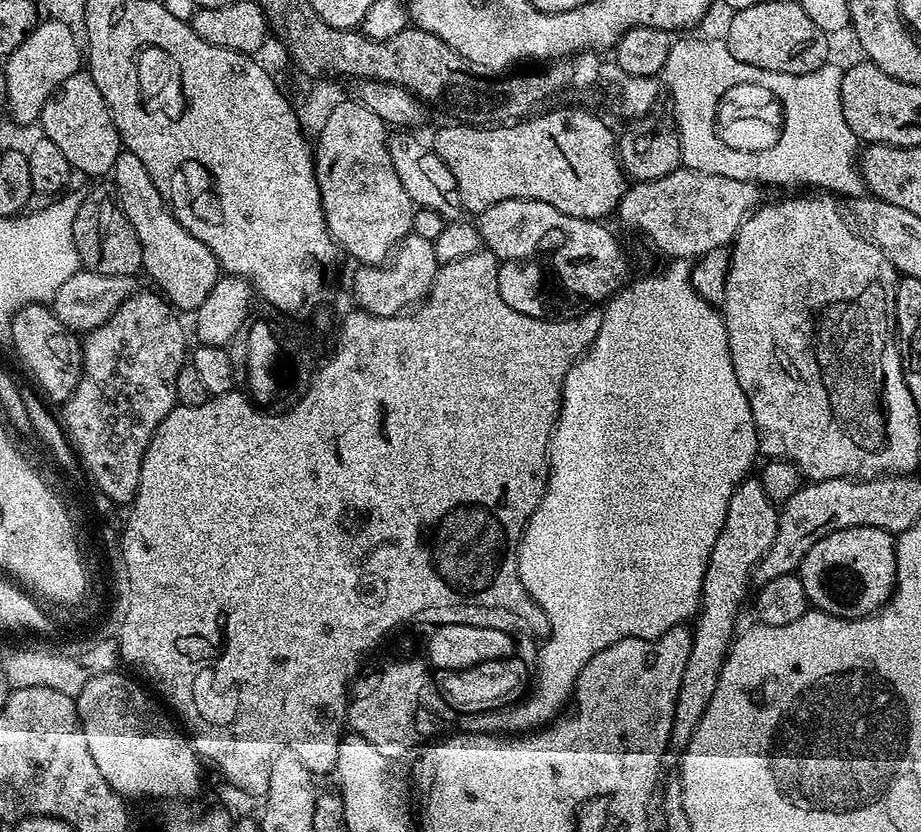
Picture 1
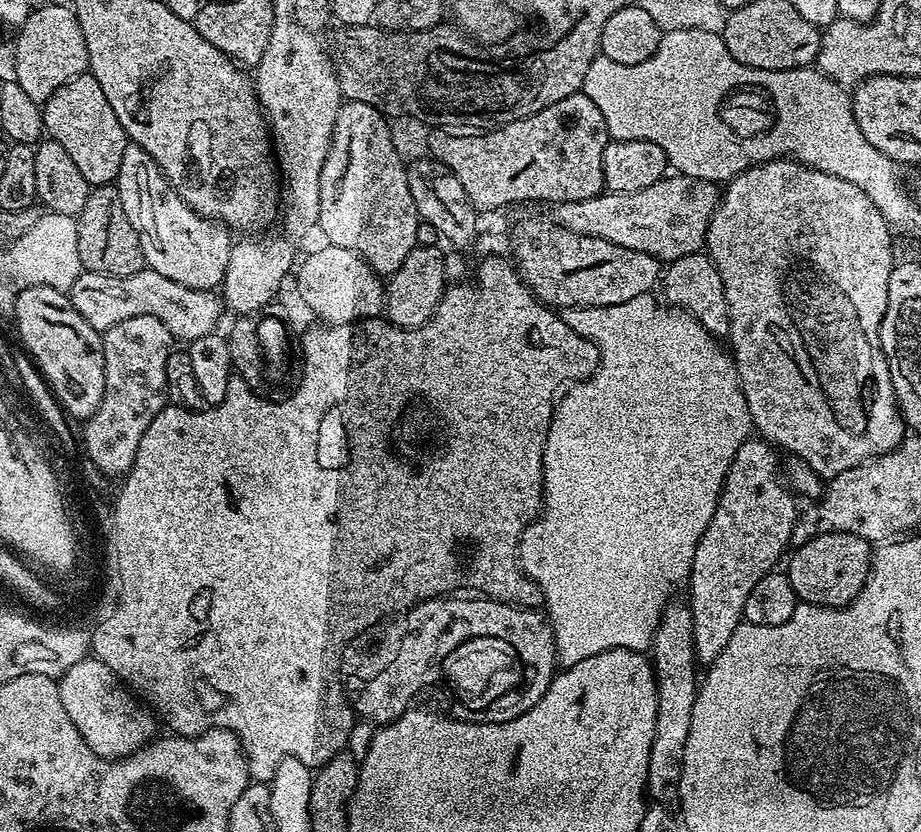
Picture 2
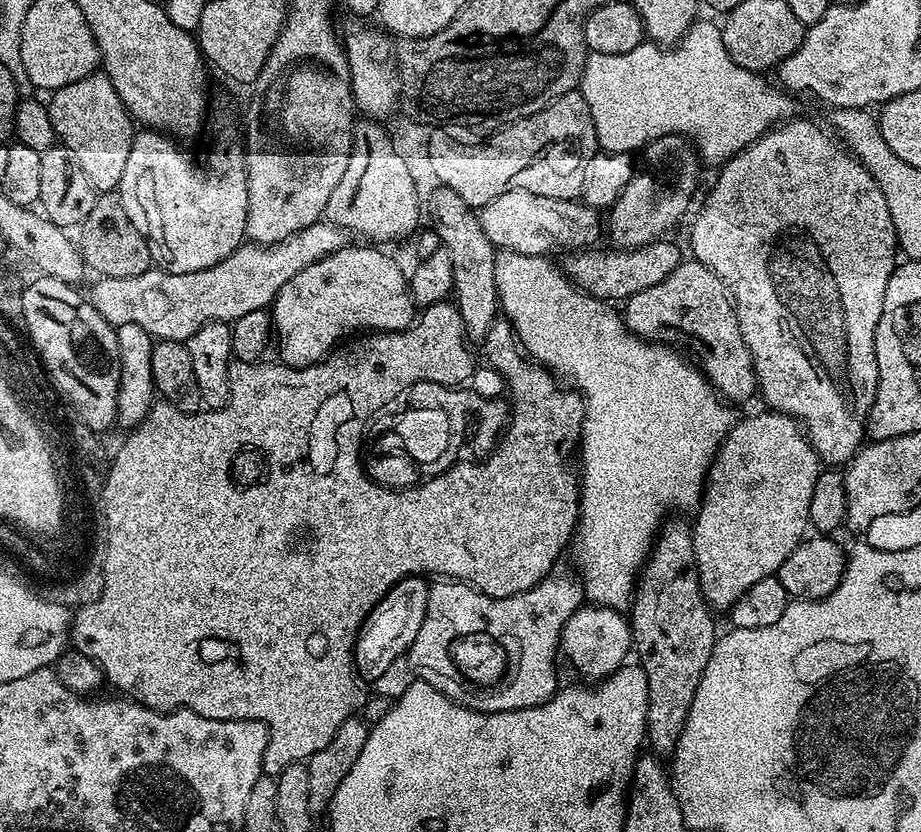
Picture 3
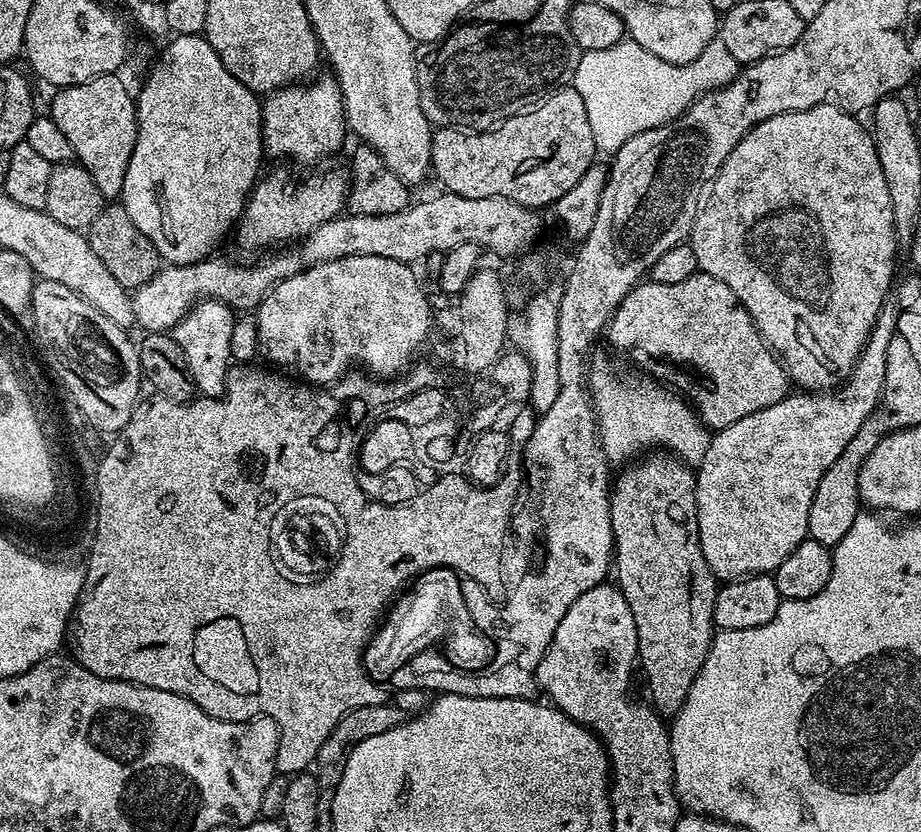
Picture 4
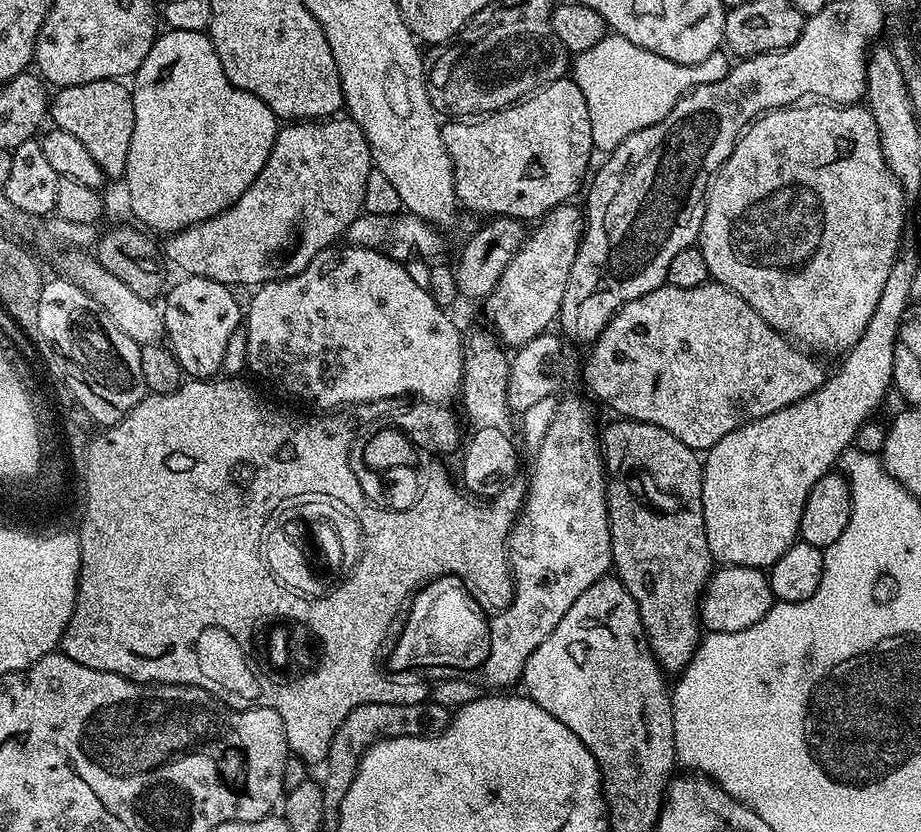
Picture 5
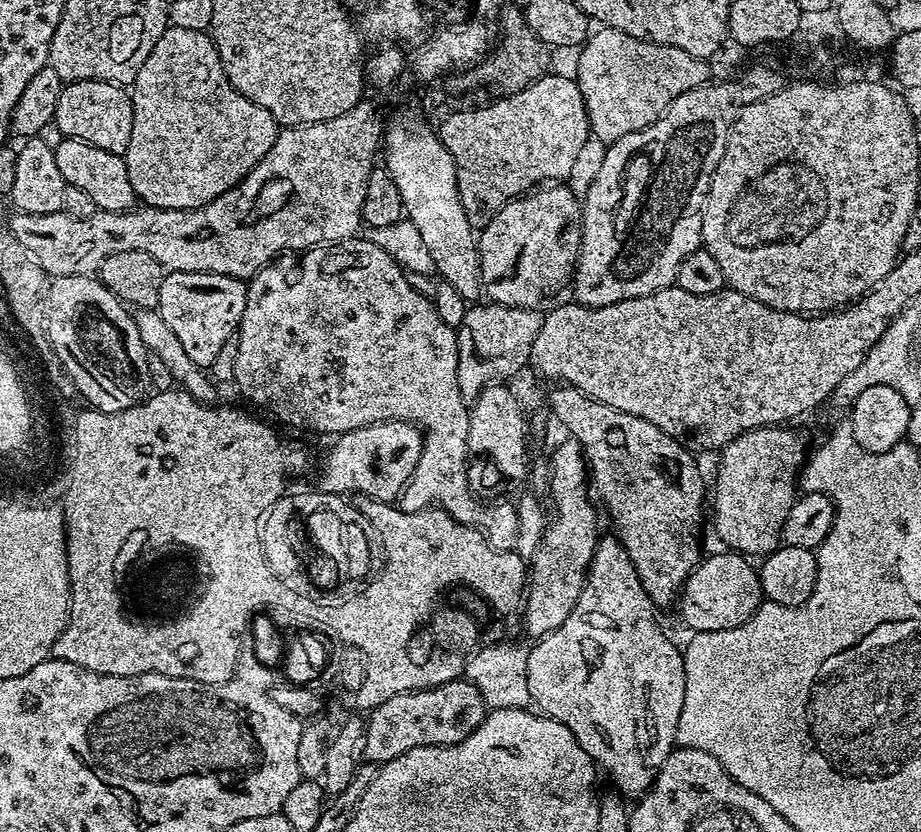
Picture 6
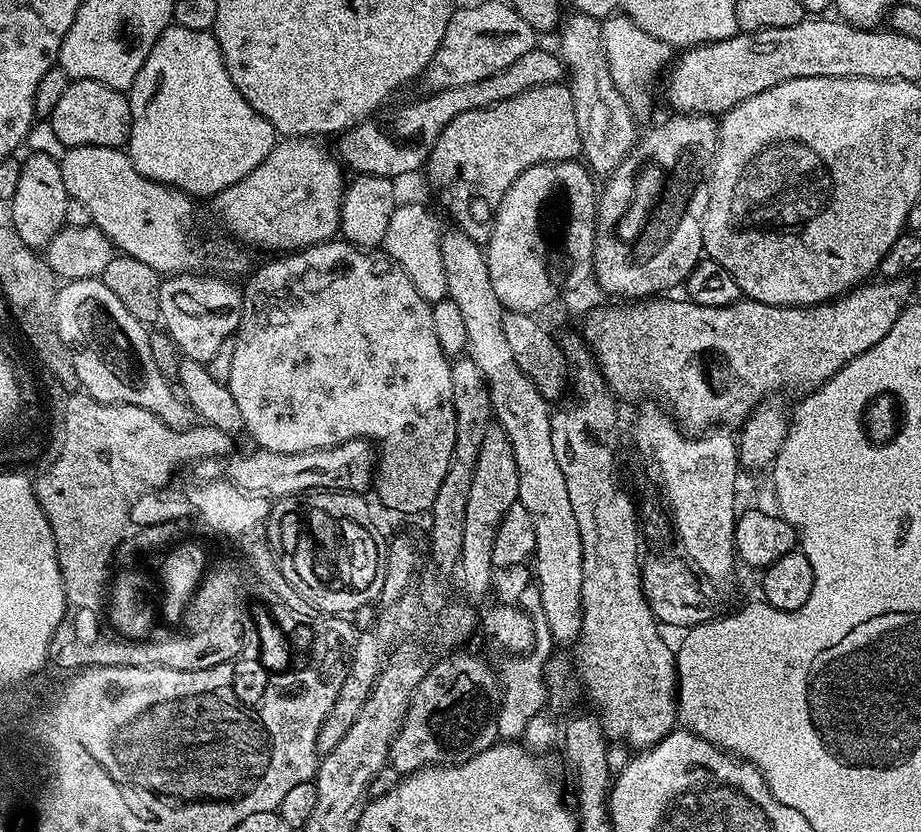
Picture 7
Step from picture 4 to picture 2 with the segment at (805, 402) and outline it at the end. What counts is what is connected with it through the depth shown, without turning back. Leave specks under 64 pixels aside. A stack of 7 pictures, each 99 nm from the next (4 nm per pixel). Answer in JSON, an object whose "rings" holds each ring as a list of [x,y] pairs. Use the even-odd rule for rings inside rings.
{"rings":[[[749,438],[743,444],[724,479],[714,518],[706,534],[702,534],[698,550],[694,550],[692,569],[686,574],[686,603],[692,611],[694,650],[701,665],[713,664],[718,654],[726,650],[730,638],[734,638],[734,630],[744,620],[750,590],[779,565],[776,563],[780,555],[782,560],[792,544],[797,497],[792,497],[780,481],[776,455],[777,449],[763,438]]]}

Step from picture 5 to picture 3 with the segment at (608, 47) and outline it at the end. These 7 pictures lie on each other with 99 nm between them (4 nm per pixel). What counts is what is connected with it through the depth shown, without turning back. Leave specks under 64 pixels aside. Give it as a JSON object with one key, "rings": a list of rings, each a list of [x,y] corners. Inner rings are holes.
{"rings":[[[700,18],[688,27],[688,32],[678,43],[671,46],[645,42],[626,54],[591,53],[584,63],[584,77],[578,88],[590,106],[596,143],[603,151],[632,154],[635,148],[643,149],[652,140],[663,136],[682,136],[692,141],[705,165],[722,166],[747,144],[753,144],[764,133],[797,115],[797,101],[783,87],[767,84],[764,79],[763,75],[738,66],[734,58],[730,58],[717,21],[715,24]]]}

